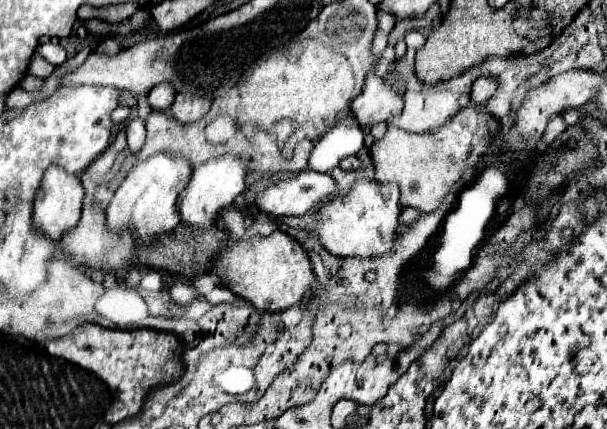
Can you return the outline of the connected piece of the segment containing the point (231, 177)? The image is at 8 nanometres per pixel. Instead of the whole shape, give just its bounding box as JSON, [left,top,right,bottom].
[176,154,246,228]

